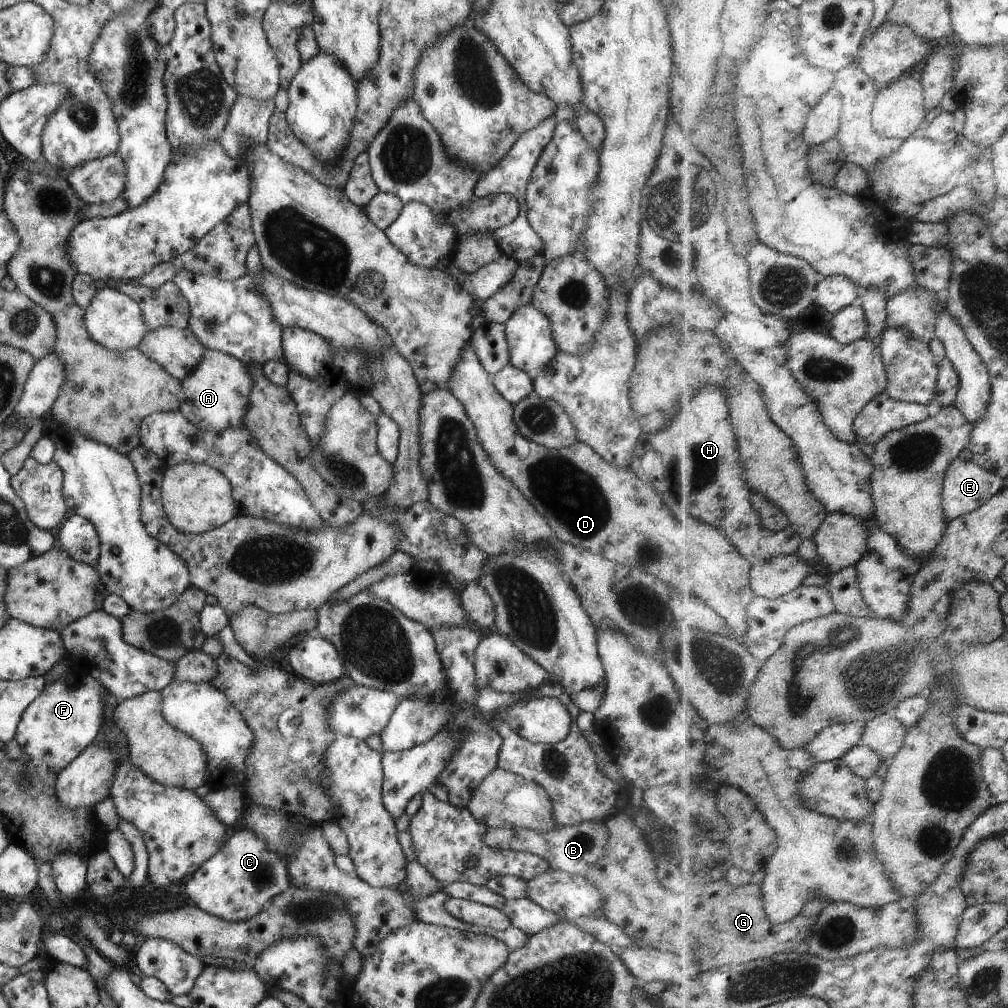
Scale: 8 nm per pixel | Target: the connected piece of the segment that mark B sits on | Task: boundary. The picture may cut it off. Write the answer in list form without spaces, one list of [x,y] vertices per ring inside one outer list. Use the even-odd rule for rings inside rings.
[[[582,821],[573,825],[563,825],[557,830],[549,830],[549,832],[486,827],[481,836],[481,842],[485,846],[491,846],[497,850],[511,850],[539,856],[539,858],[547,860],[550,868],[585,877],[587,868],[593,866],[599,856],[603,856],[603,848],[607,842],[607,830],[602,821]]]

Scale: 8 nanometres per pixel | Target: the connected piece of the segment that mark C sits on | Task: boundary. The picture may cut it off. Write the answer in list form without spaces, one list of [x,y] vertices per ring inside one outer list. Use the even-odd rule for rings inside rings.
[[[237,830],[187,880],[185,894],[196,908],[224,921],[241,922],[259,913],[263,904],[288,886],[285,860],[267,850],[251,830]]]

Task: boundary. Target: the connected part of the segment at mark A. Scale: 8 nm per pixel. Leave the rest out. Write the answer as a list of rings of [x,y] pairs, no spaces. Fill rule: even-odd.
[[[205,349],[197,366],[179,382],[177,410],[198,430],[219,433],[227,426],[242,426],[251,378],[246,366],[227,354]]]

